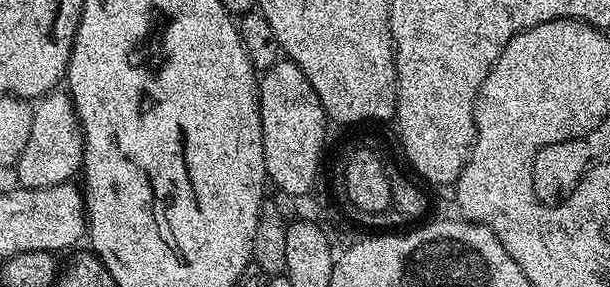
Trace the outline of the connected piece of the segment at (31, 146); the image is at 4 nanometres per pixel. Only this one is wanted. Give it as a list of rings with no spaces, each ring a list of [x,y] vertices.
[[[52,91],[46,97],[40,97],[33,105],[33,131],[29,131],[29,143],[25,143],[25,151],[17,166],[18,184],[24,189],[44,189],[60,185],[72,178],[83,168],[83,129],[79,125],[79,116],[75,113],[75,105],[70,96],[63,91]]]

